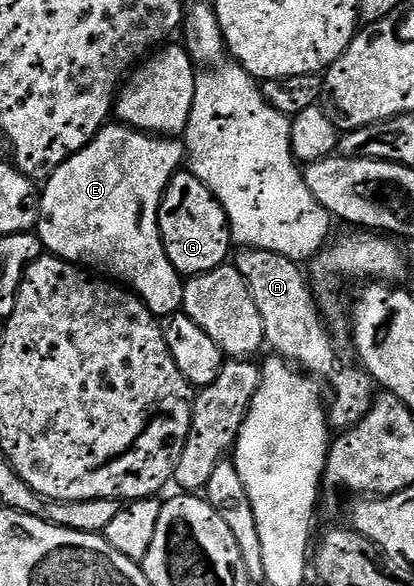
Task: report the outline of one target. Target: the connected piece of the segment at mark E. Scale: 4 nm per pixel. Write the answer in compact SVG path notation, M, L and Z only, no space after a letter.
M105 125L101 127L100 132L91 139L88 144L78 153L74 153L66 162L64 162L57 171L48 176L42 187L40 197L40 222L38 224L38 238L42 244L43 250L49 255L56 255L59 259L64 259L68 263L75 263L85 269L91 269L96 273L103 273L109 280L115 281L125 288L131 289L140 296L146 306L152 310L152 314L157 317L167 317L177 314L184 306L184 285L185 280L170 265L170 257L166 257L164 242L160 236L160 202L164 196L164 190L172 176L181 170L182 164L186 159L186 152L183 142L176 137L153 137L142 131L134 131L130 127L123 125Z

